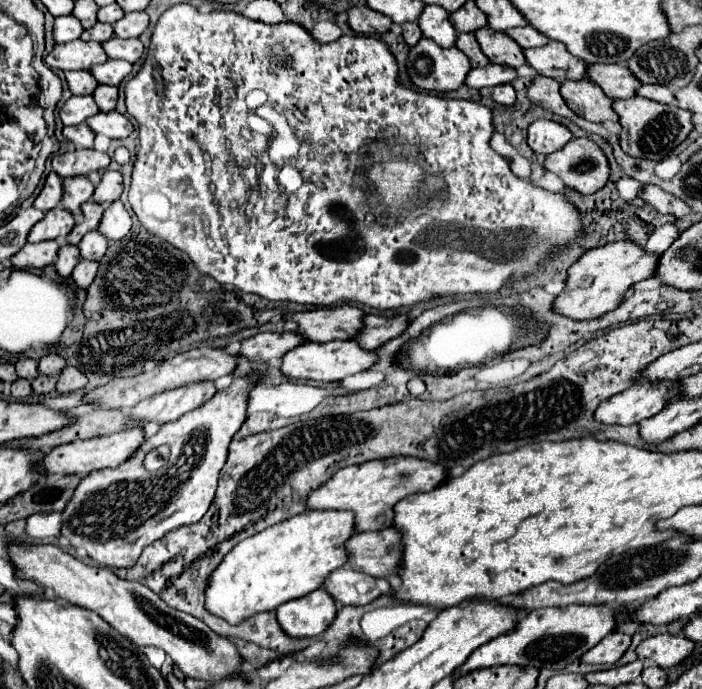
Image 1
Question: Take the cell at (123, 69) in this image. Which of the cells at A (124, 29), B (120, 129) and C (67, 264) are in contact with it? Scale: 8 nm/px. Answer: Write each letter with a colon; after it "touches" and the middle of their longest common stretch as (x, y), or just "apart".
A: apart
B: apart
C: apart

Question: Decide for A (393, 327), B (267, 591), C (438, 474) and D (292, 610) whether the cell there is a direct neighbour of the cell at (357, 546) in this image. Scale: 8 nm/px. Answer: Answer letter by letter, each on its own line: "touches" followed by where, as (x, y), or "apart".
A: apart
B: touches (345, 548)
C: touches (373, 530)
D: apart

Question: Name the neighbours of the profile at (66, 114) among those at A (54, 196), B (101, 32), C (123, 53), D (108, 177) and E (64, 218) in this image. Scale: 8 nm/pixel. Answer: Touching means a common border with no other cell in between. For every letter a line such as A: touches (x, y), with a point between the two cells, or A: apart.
A: apart
B: apart
C: apart
D: apart
E: apart

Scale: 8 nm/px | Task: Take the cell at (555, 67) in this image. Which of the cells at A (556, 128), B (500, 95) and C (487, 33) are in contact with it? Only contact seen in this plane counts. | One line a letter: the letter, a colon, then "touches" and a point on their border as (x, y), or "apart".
A: apart
B: apart
C: touches (524, 56)

